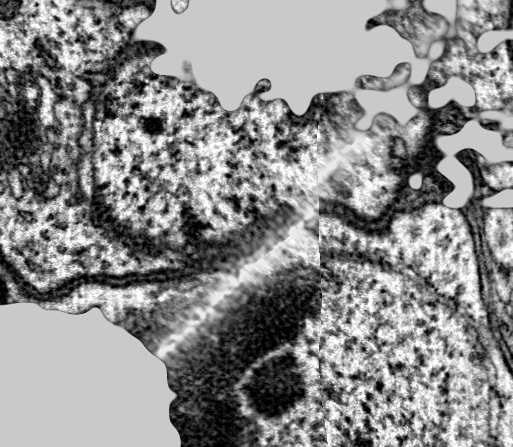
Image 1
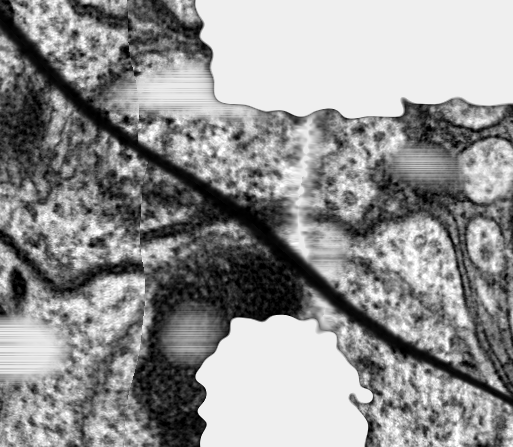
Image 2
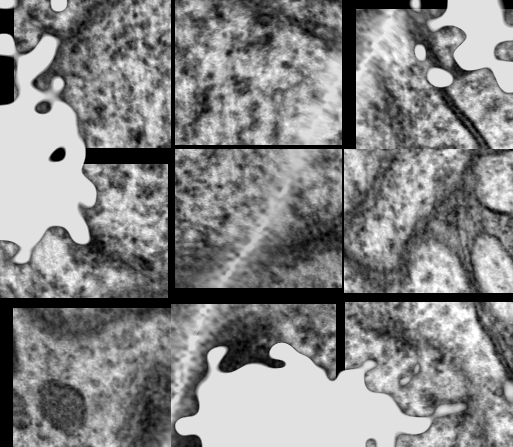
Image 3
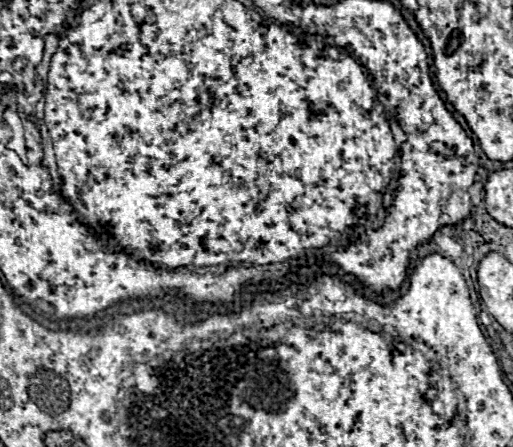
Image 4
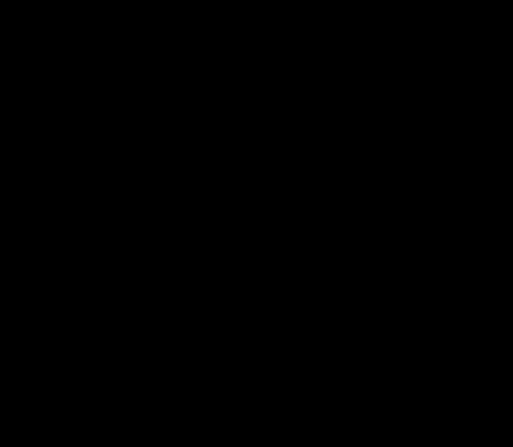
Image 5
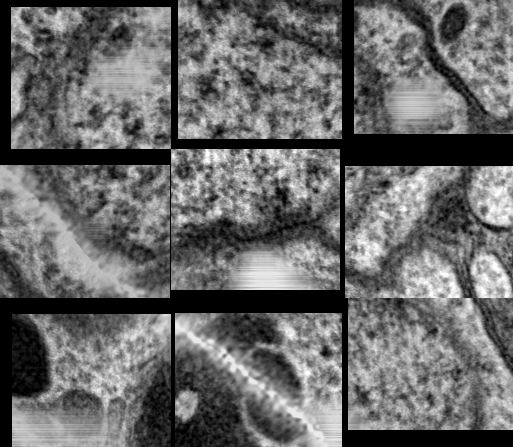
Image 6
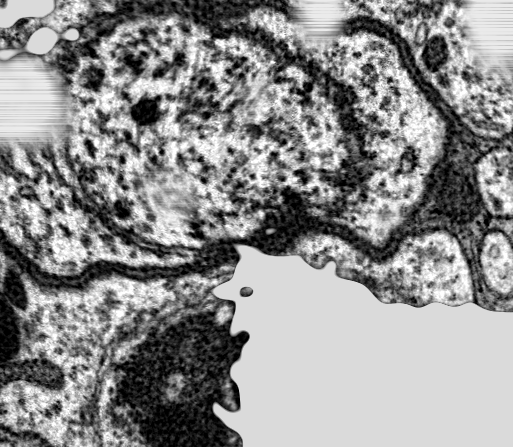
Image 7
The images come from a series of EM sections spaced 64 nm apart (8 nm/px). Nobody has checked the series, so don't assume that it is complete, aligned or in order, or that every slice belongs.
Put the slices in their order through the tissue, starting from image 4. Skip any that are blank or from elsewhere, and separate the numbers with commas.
4, 3, 6, 7, 1, 2

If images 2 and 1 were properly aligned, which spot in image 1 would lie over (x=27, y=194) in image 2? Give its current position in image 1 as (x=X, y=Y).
(x=26, y=204)

